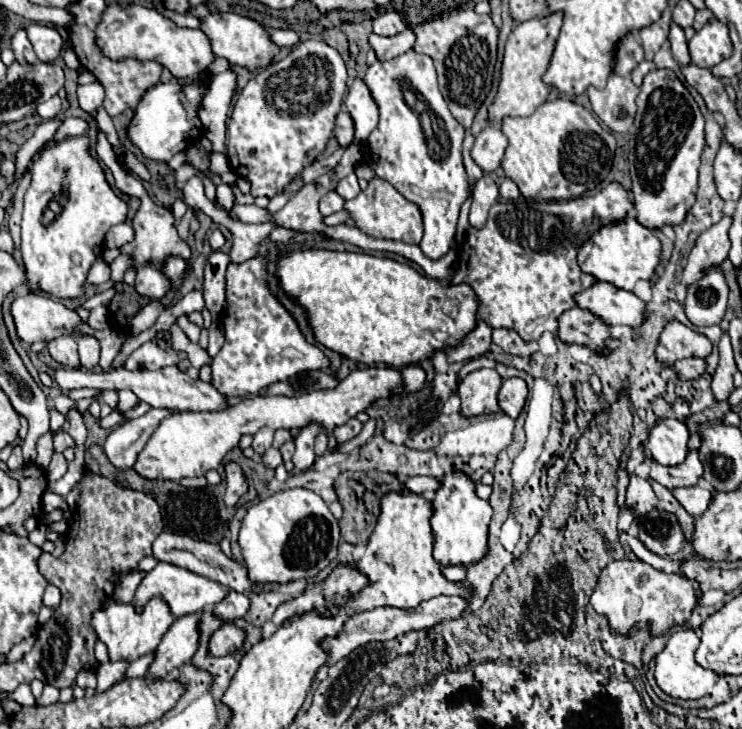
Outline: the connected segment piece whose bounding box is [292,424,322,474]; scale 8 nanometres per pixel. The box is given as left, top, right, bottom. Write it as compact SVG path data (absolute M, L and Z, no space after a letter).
M308 424L306 428L302 428L300 436L294 440L296 442L296 454L294 454L292 462L294 462L294 472L296 474L308 470L314 464L314 460L316 460L314 438L316 438L318 432L322 432L322 428L316 428L316 424Z

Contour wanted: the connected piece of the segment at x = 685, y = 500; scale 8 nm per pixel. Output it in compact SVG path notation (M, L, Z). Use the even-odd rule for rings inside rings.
M690 486L690 488L674 488L670 490L672 496L684 506L684 510L692 516L700 516L700 512L704 512L704 508L708 508L712 492L698 488L698 486Z

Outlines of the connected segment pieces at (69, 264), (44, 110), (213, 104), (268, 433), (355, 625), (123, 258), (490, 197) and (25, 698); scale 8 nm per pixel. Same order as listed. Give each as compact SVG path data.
M68 136L60 142L48 140L42 146L40 156L30 162L28 170L32 174L30 188L24 196L24 214L22 214L22 260L30 280L32 290L44 290L56 298L78 298L82 296L86 272L96 260L98 252L102 252L102 242L110 226L126 220L128 204L110 188L104 170L100 168L98 158L90 154L90 138Z
M54 96L52 100L48 100L48 102L44 102L44 104L38 106L38 114L40 114L44 120L54 118L58 112L60 112L60 98L58 98L58 96Z
M228 68L222 74L216 74L208 86L208 94L200 106L200 120L206 128L204 136L212 140L214 152L224 152L226 142L226 118L230 110L230 100L236 84L236 72Z
M260 428L260 432L254 434L254 442L252 442L252 448L256 450L256 454L264 454L264 450L268 450L272 446L272 436L274 436L274 430L272 428Z
M436 596L426 602L420 602L412 610L400 610L400 608L376 608L368 612L360 612L344 624L340 636L336 640L324 640L324 648L328 648L328 666L338 662L340 658L348 656L352 650L358 646L364 646L368 642L378 642L378 640L392 640L398 634L410 632L410 630L422 630L422 628L432 628L434 624L450 618L458 618L460 612L464 610L464 598L460 596Z
M120 255L118 256L112 264L110 264L111 268L111 279L115 283L120 283L123 281L124 274L128 268L131 267L132 258L128 255Z
M484 174L472 192L472 208L470 208L470 226L474 228L482 228L486 218L488 218L488 210L490 206L498 200L498 186L492 180L490 174Z
M20 684L16 688L16 692L10 694L10 698L16 700L18 704L22 704L22 706L32 706L34 704L34 696L32 696L31 687L28 684Z

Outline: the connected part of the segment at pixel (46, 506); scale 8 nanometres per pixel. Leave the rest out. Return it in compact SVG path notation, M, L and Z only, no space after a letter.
M46 490L44 496L42 496L42 510L44 510L44 514L50 514L50 512L56 510L56 508L66 510L66 508L68 508L68 506L66 506L66 500L64 500L62 496L58 496L58 494Z

